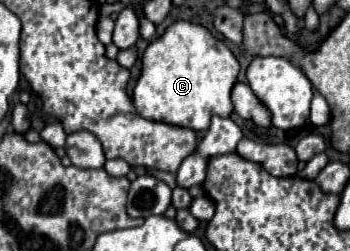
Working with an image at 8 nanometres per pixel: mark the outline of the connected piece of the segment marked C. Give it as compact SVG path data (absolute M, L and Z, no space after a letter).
M178 21L160 39L152 41L142 55L142 73L132 95L136 113L148 121L188 127L196 133L206 131L212 115L232 115L230 91L236 83L238 69L240 65L232 51L220 39L212 37L208 29Z

